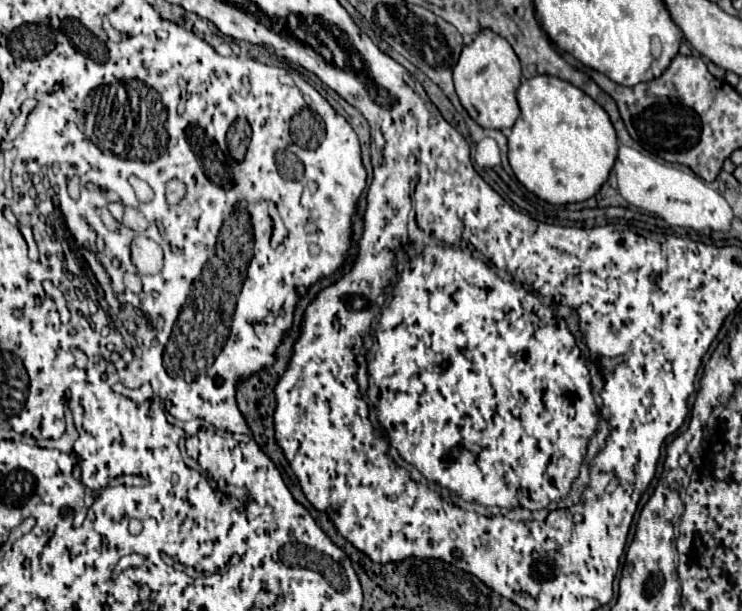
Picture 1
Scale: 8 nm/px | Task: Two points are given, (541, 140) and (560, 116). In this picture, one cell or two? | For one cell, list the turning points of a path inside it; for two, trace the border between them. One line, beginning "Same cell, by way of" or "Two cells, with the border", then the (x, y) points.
Same cell, by way of (550, 127)

